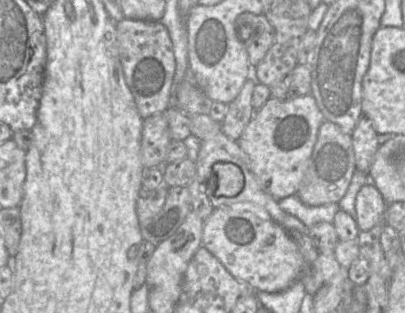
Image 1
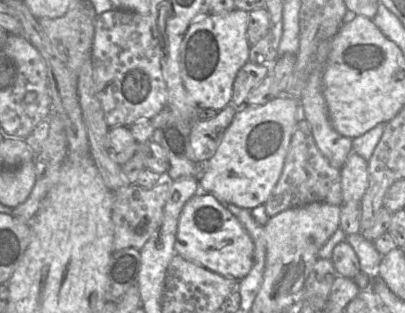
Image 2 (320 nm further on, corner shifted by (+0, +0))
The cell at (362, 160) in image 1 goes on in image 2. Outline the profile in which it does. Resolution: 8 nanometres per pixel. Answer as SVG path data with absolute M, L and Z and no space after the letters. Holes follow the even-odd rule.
M352 152L341 169L344 203L361 202L369 183L368 161Z

